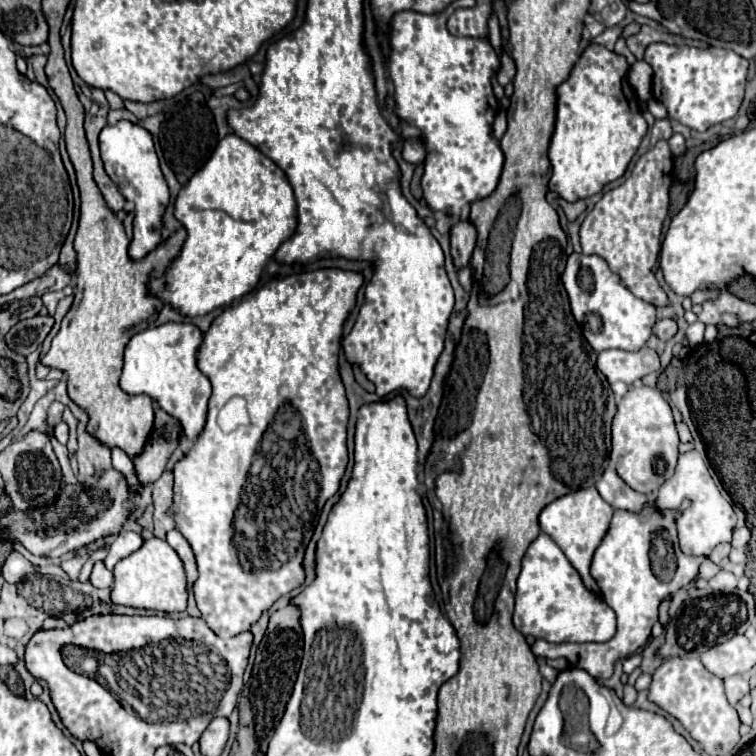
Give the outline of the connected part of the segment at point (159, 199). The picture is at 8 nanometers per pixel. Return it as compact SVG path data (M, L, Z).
M119 121L117 125L107 125L99 135L99 147L101 147L101 159L105 163L107 175L119 185L121 193L127 197L127 201L133 201L135 209L135 223L133 223L133 241L129 247L129 253L133 259L139 259L147 255L161 237L161 215L170 201L170 192L167 183L163 179L163 173L159 169L159 159L153 149L151 135L141 127L133 125L129 121Z

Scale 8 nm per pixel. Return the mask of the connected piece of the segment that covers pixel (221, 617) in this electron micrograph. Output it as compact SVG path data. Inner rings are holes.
M319 269L319 271L311 271L311 273L285 277L285 279L279 279L279 281L269 281L267 285L263 285L255 293L255 297L243 299L237 305L233 305L231 309L225 309L221 315L217 315L215 321L211 323L209 331L203 335L203 343L197 349L197 367L211 381L213 393L211 393L211 399L209 399L209 417L207 417L207 425L205 425L203 433L197 437L197 441L193 443L191 451L187 453L187 457L183 457L183 461L179 461L175 465L175 469L173 469L173 475L175 475L173 515L175 515L177 529L189 541L189 545L193 547L193 553L197 557L199 577L193 583L193 593L195 593L197 607L201 611L201 617L209 625L209 629L215 635L219 635L219 637L233 637L237 633L251 631L251 627L259 621L259 617L265 611L269 611L271 605L281 595L287 595L289 591L301 587L303 581L305 581L303 557L305 557L307 543L313 537L313 531L315 531L315 525L317 525L317 519L319 519L319 513L321 513L323 505L327 503L327 499L331 499L339 491L341 477L345 475L345 469L347 469L347 463L349 463L349 451L347 451L347 443L345 443L347 441L349 407L347 407L347 397L345 397L343 383L339 379L337 363L339 363L339 345L341 345L343 323L345 323L349 311L355 305L355 295L357 295L361 285L363 285L363 277L359 273L341 271L341 269ZM235 395L241 395L241 397L247 399L249 415L251 415L251 427L247 429L247 433L231 433L229 435L229 433L223 433L219 429L217 413Z

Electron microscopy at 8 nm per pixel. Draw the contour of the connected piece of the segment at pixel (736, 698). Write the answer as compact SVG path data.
M733 675L733 677L727 677L725 679L725 693L727 693L727 699L731 705L739 703L743 695L749 693L749 683L741 677L741 675Z

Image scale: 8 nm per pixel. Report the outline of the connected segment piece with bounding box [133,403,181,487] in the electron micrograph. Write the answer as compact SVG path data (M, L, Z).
M153 403L153 407L155 407L155 425L147 439L147 447L143 449L143 453L133 457L133 469L139 479L139 487L149 485L161 477L171 453L177 449L181 435L179 421L175 421L175 417L165 413L157 403Z

